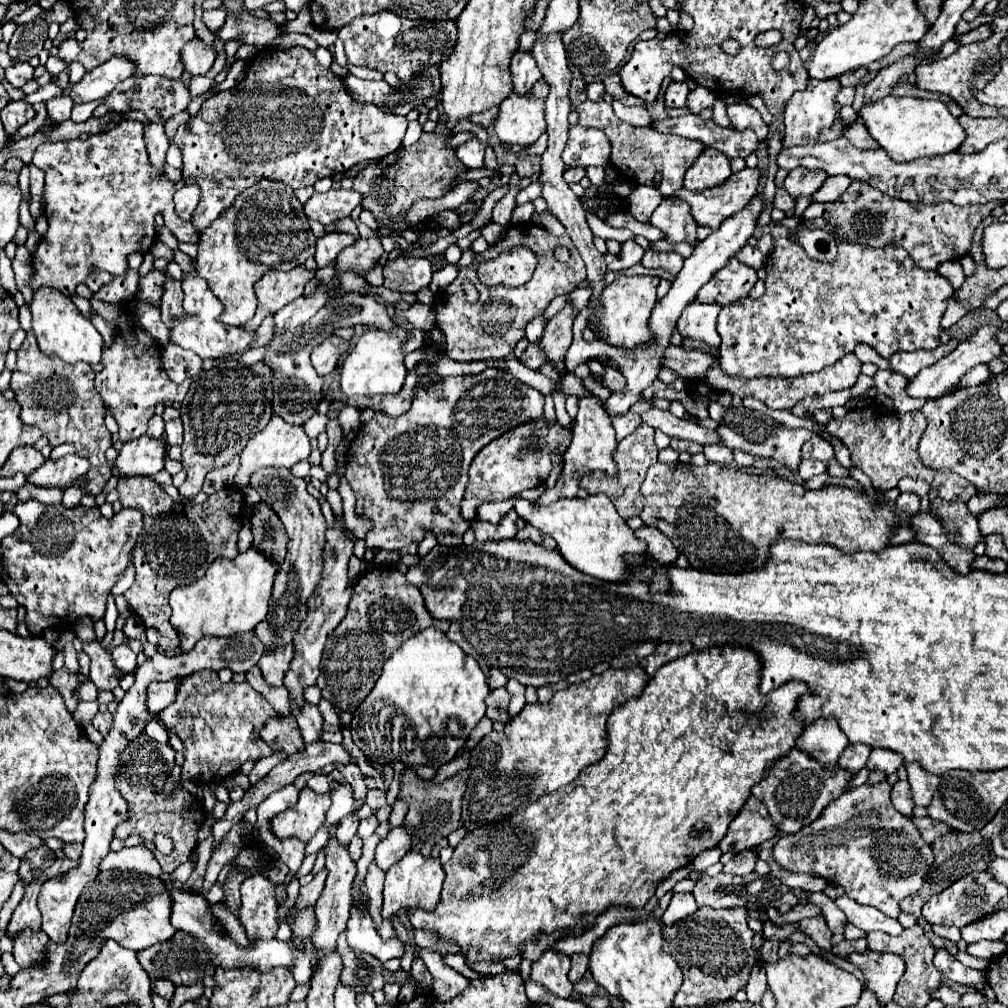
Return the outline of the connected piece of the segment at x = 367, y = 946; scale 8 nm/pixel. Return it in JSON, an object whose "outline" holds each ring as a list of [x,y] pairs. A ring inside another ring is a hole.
{"outline":[[[353,908],[351,918],[347,924],[347,942],[353,952],[357,954],[371,954],[377,960],[385,962],[391,958],[401,958],[403,956],[403,944],[401,940],[383,940],[373,922],[371,916],[365,908]]]}

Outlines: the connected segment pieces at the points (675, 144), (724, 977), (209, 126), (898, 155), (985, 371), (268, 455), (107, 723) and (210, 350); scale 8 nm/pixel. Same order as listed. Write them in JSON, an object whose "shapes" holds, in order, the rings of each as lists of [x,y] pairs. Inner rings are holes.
{"shapes":[[[[585,100],[579,108],[579,124],[587,128],[599,128],[607,134],[611,140],[611,166],[621,174],[621,176],[635,176],[637,184],[645,186],[655,186],[663,196],[673,196],[679,188],[683,188],[683,176],[685,170],[693,164],[693,160],[701,154],[703,144],[699,140],[689,140],[677,134],[663,134],[657,132],[655,128],[633,128],[629,124],[623,124],[613,108],[607,102],[591,102]],[[655,174],[661,174],[661,182],[655,184]]],[[[699,908],[693,916],[673,926],[665,926],[663,948],[677,960],[683,970],[683,984],[673,1000],[675,1006],[703,1006],[709,1000],[729,1000],[745,988],[751,964],[749,950],[753,930],[747,926],[745,908]]],[[[303,46],[289,50],[263,48],[251,58],[251,68],[239,86],[219,92],[203,102],[197,116],[179,126],[173,142],[183,154],[183,182],[197,184],[201,188],[199,206],[193,212],[191,224],[197,230],[207,228],[225,208],[229,208],[237,194],[257,184],[261,178],[283,180],[291,188],[313,186],[317,180],[341,174],[359,162],[371,158],[383,158],[401,148],[401,140],[407,130],[407,118],[383,112],[373,104],[355,102],[343,78],[329,68],[319,66],[315,52]]],[[[885,96],[875,102],[865,102],[859,110],[859,118],[867,126],[869,134],[879,142],[883,150],[889,152],[889,156],[895,162],[915,160],[923,156],[935,156],[935,154],[949,154],[959,148],[959,144],[965,140],[965,130],[957,122],[955,116],[951,116],[949,108],[943,102],[937,100],[921,100],[921,98],[909,98],[909,96]]],[[[979,364],[977,368],[973,368],[973,370],[969,372],[969,376],[965,376],[965,378],[959,382],[957,390],[971,388],[971,386],[979,386],[979,384],[983,384],[983,382],[987,380],[987,376],[989,376],[989,374],[991,374],[991,372],[989,372],[989,366],[985,366],[985,364]]],[[[273,416],[269,420],[269,424],[255,434],[249,444],[245,446],[245,450],[241,452],[241,466],[235,474],[235,486],[237,488],[247,488],[249,486],[249,478],[253,472],[257,472],[259,468],[265,466],[283,466],[283,468],[293,468],[297,462],[307,460],[311,454],[311,446],[309,446],[309,436],[305,434],[303,426],[297,424],[287,424],[285,420],[281,420],[281,416]]],[[[97,712],[91,720],[91,724],[105,736],[107,730],[111,728],[111,722],[113,722],[113,714],[111,712]]],[[[191,272],[183,278],[183,292],[185,292],[185,300],[183,300],[185,314],[171,320],[173,326],[169,330],[169,342],[179,344],[181,348],[189,348],[197,352],[201,358],[223,358],[225,354],[247,350],[255,334],[245,332],[235,326],[221,324],[219,320],[221,318],[221,300],[213,296],[213,292],[209,290],[209,284],[205,284],[205,280],[197,272]]]]}

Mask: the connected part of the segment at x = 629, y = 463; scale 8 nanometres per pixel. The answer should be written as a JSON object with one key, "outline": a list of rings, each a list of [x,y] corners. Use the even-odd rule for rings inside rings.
{"outline":[[[643,424],[633,434],[623,438],[619,442],[619,446],[617,446],[615,462],[619,466],[619,478],[607,478],[603,472],[591,472],[591,474],[581,478],[581,488],[585,488],[589,494],[599,494],[599,492],[607,494],[613,500],[613,504],[615,504],[615,508],[617,508],[617,512],[619,512],[619,516],[623,520],[627,520],[631,516],[637,516],[641,512],[641,508],[643,508],[641,482],[645,480],[645,472],[649,470],[649,466],[657,462],[657,452],[659,450],[657,450],[657,446],[653,442],[653,428]]]}

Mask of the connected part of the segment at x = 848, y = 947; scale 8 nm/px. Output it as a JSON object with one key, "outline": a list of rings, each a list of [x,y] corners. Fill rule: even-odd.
{"outline":[[[861,938],[861,940],[843,940],[841,944],[833,946],[833,954],[837,956],[849,956],[851,952],[865,952],[867,950],[867,940]]]}

